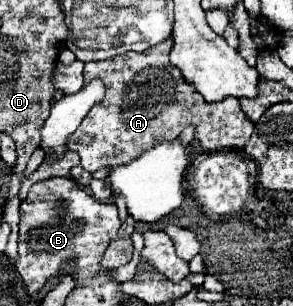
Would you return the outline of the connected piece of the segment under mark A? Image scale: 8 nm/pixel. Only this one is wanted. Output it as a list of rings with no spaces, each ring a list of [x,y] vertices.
[[[168,38],[146,50],[146,54],[128,52],[124,58],[84,64],[86,82],[102,78],[106,84],[104,100],[90,110],[80,128],[68,140],[68,150],[80,154],[80,166],[84,170],[96,172],[100,168],[126,164],[140,156],[140,152],[152,148],[160,138],[174,140],[190,124],[196,126],[196,140],[204,150],[244,148],[254,132],[254,124],[244,116],[240,102],[236,98],[226,98],[218,104],[210,104],[196,94],[192,84],[186,84],[182,74],[168,64],[170,46]]]

